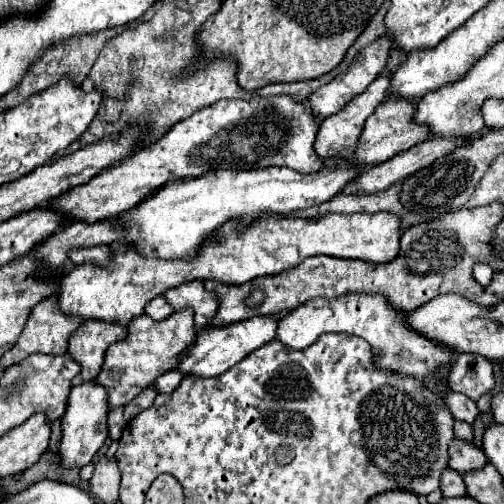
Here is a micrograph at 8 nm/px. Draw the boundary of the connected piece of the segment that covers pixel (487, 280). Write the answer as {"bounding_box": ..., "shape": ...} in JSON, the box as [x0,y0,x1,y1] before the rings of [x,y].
{"bounding_box":[473,262,495,286],"shape":[[[477,262],[477,264],[473,266],[473,276],[475,276],[475,280],[477,280],[481,286],[487,286],[487,284],[491,284],[491,280],[493,280],[493,274],[495,274],[495,270],[493,270],[493,266],[491,266],[491,264]]]}

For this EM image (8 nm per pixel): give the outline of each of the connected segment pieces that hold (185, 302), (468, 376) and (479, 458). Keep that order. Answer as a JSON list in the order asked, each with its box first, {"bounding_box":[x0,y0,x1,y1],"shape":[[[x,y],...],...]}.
[{"bounding_box":[163,280,219,328],"shape":[[[199,280],[169,288],[163,296],[173,306],[175,312],[177,312],[177,308],[191,308],[195,312],[195,326],[197,328],[207,326],[207,320],[211,320],[211,316],[215,316],[215,310],[219,304],[215,300],[215,296],[211,296],[203,288],[203,282],[199,282]]]},{"bounding_box":[449,354,495,402],"shape":[[[475,354],[455,356],[455,364],[449,376],[449,386],[451,390],[463,392],[473,402],[477,402],[483,394],[491,392],[495,386],[491,362]]]},{"bounding_box":[449,438,487,474],"shape":[[[457,438],[451,442],[451,456],[449,456],[451,470],[455,470],[459,474],[467,474],[467,472],[483,468],[485,464],[487,464],[487,456],[473,444],[461,442]]]}]

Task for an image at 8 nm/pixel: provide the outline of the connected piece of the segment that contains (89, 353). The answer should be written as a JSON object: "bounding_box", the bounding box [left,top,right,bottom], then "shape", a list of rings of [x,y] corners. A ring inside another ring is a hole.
{"bounding_box":[67,320,127,386],"shape":[[[87,320],[83,322],[69,338],[67,354],[81,364],[81,374],[73,380],[73,386],[85,384],[97,378],[105,350],[111,342],[123,340],[127,334],[125,326],[107,324],[101,320]]]}

